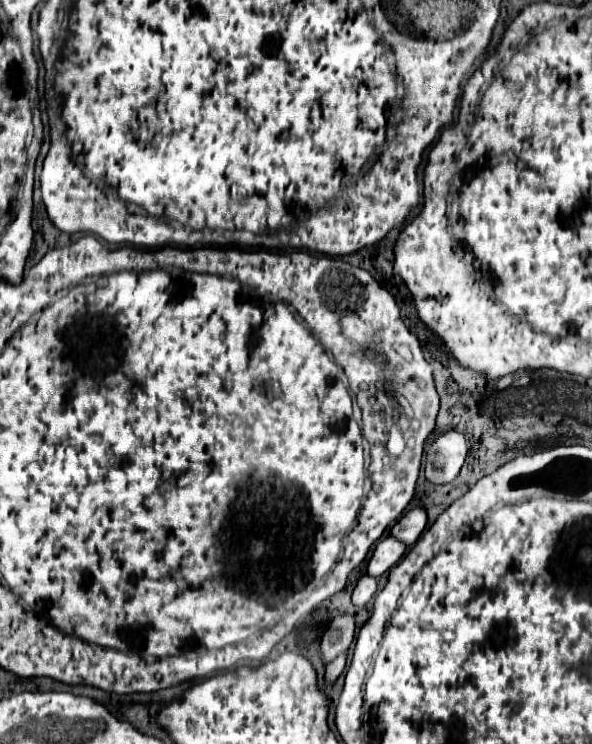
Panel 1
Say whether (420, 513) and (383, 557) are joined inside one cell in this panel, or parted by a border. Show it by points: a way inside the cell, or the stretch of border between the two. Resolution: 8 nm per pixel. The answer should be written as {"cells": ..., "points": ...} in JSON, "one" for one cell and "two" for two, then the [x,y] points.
{"cells":"two","points":[[391,533],[395,536],[395,539],[398,539],[399,541],[401,541],[401,543],[404,543],[409,548]]}

